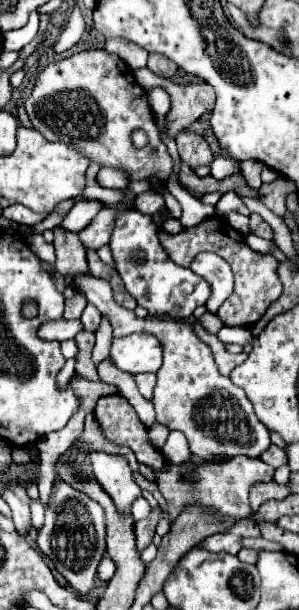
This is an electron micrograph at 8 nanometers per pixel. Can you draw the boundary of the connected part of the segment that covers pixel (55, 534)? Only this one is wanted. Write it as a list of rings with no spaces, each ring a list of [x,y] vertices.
[[[63,480],[53,484],[49,506],[45,508],[45,524],[39,528],[37,548],[55,562],[55,568],[67,578],[71,588],[79,594],[87,594],[93,588],[97,566],[105,554],[103,534],[103,510],[89,496],[73,490]]]

